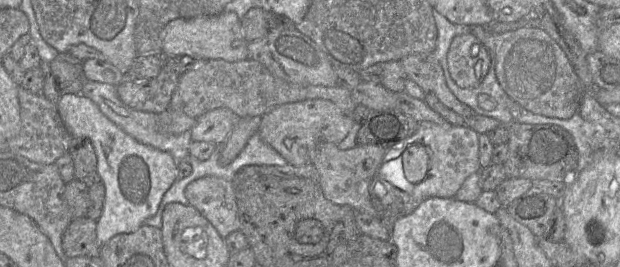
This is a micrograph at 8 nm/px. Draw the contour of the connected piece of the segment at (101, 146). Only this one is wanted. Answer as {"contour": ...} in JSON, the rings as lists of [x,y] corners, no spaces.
{"contour":[[[81,94],[61,95],[56,106],[69,134],[88,138],[94,147],[97,172],[105,187],[103,211],[96,224],[99,245],[117,234],[135,232],[156,214],[164,194],[178,179],[178,161],[168,152],[135,140]]]}

